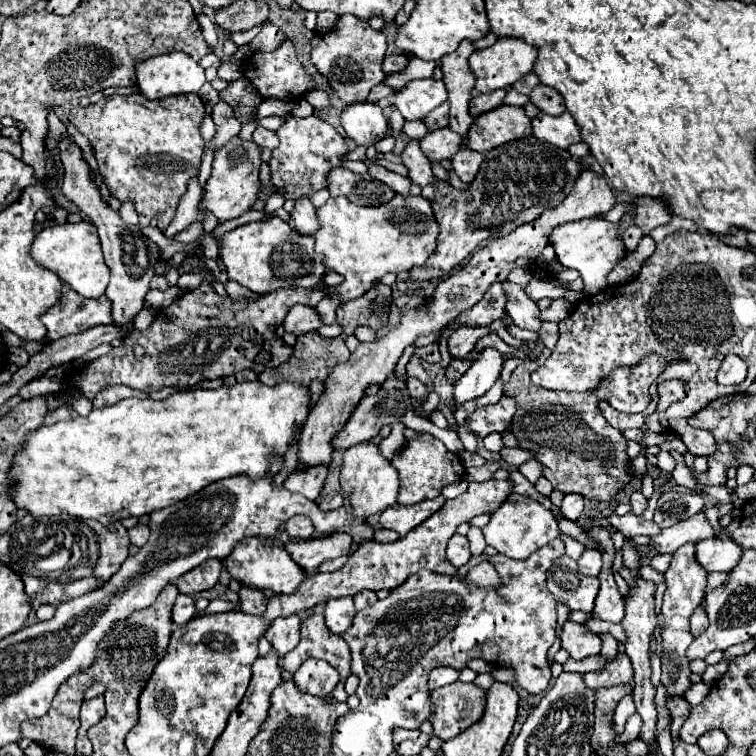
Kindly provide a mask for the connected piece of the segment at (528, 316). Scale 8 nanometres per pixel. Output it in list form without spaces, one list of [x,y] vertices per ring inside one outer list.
[[[504,281],[504,289],[506,289],[506,295],[508,295],[506,313],[512,317],[514,325],[538,333],[540,331],[540,325],[542,325],[538,305],[534,301],[530,301],[526,297],[526,293],[522,291],[522,287],[516,285],[516,283]]]

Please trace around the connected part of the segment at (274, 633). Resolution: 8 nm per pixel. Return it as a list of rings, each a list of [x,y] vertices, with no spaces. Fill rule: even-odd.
[[[280,617],[272,623],[272,627],[264,633],[264,637],[272,643],[272,647],[278,651],[278,657],[284,657],[288,651],[296,647],[300,641],[300,617]]]

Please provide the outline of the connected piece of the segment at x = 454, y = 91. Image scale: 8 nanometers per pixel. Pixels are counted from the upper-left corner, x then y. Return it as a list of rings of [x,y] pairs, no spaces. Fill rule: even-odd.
[[[460,43],[460,47],[442,59],[442,81],[448,89],[448,103],[450,103],[450,129],[466,135],[472,117],[468,115],[468,101],[470,91],[474,87],[474,73],[468,67],[468,57],[472,55],[472,43]]]

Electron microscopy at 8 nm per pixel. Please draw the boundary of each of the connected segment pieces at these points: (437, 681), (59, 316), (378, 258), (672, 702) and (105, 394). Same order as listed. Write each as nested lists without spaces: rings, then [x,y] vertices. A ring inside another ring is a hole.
[[[436,667],[436,669],[430,673],[428,685],[430,685],[430,691],[434,691],[434,689],[440,689],[440,687],[450,685],[450,683],[454,683],[454,681],[458,681],[458,671],[456,671],[456,669]]]
[[[66,287],[56,307],[50,307],[44,313],[42,323],[48,329],[48,339],[56,341],[66,335],[82,333],[92,325],[112,323],[112,303],[106,295],[98,299],[86,299]]]
[[[396,195],[392,201],[378,207],[360,207],[344,197],[328,199],[318,209],[320,231],[314,233],[314,249],[322,255],[322,263],[340,273],[344,283],[330,287],[328,293],[338,293],[342,301],[364,295],[386,273],[408,273],[416,265],[424,265],[436,251],[438,223],[428,199],[420,195]]]
[[[666,699],[666,703],[668,703],[668,709],[672,711],[672,735],[678,735],[684,719],[688,717],[690,705],[686,703],[686,699]]]
[[[112,385],[104,391],[100,391],[100,395],[96,395],[96,399],[92,401],[94,409],[102,409],[102,407],[108,407],[108,405],[114,405],[122,399],[128,399],[128,397],[148,397],[148,393],[142,393],[142,391],[136,391],[136,389],[130,389],[128,385]]]

